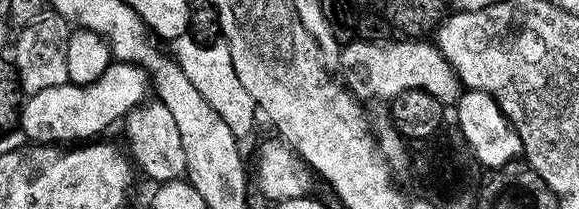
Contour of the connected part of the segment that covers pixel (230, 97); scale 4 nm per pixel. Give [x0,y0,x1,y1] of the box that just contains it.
[172,34,257,140]

